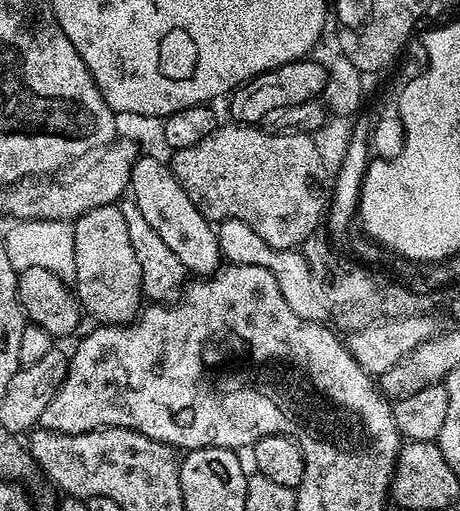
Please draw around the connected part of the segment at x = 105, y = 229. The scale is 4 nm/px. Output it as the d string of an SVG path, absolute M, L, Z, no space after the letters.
M120 204L104 205L87 211L82 217L72 222L73 263L71 277L77 280L75 292L81 308L86 314L94 317L94 322L103 325L128 326L136 321L137 314L143 308L143 294L141 291L141 272L139 271L139 259L135 259L135 247L131 247L131 239L127 232L127 219L123 219L123 211Z

